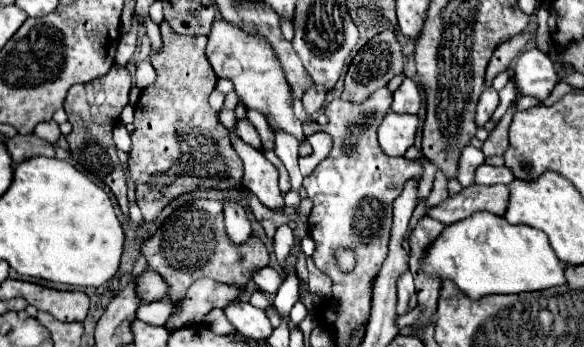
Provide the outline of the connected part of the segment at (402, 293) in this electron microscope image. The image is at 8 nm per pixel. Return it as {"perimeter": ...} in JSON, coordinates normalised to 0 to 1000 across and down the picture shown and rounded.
{"perimeter":[[[690,784],[680,801],[680,899],[693,905],[697,899],[697,876],[700,859],[711,847],[711,824],[707,824],[707,795],[704,784]]]}

